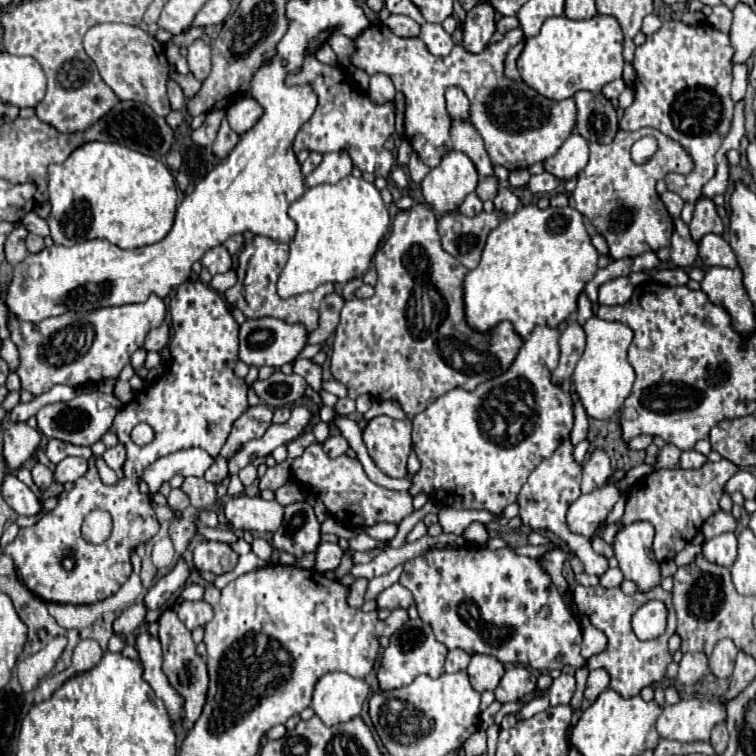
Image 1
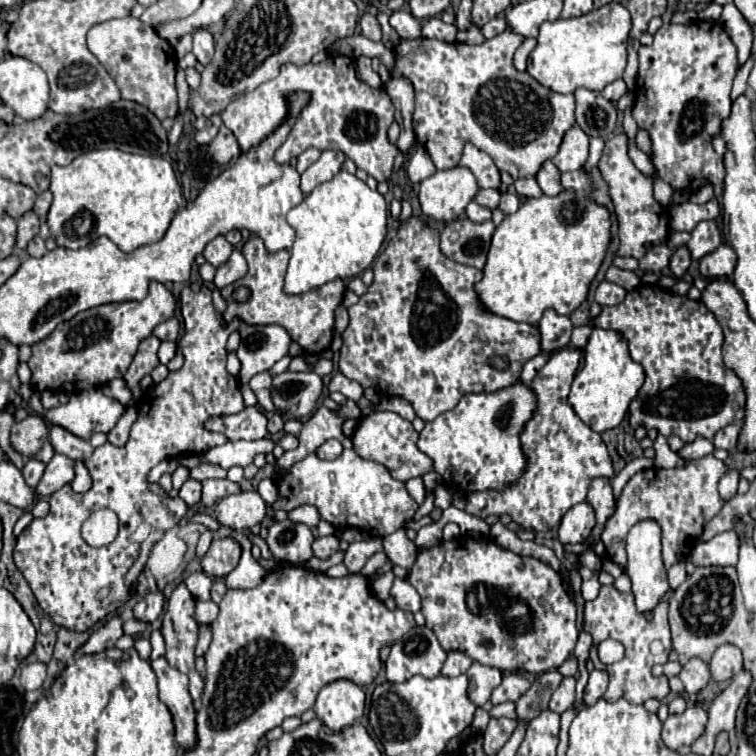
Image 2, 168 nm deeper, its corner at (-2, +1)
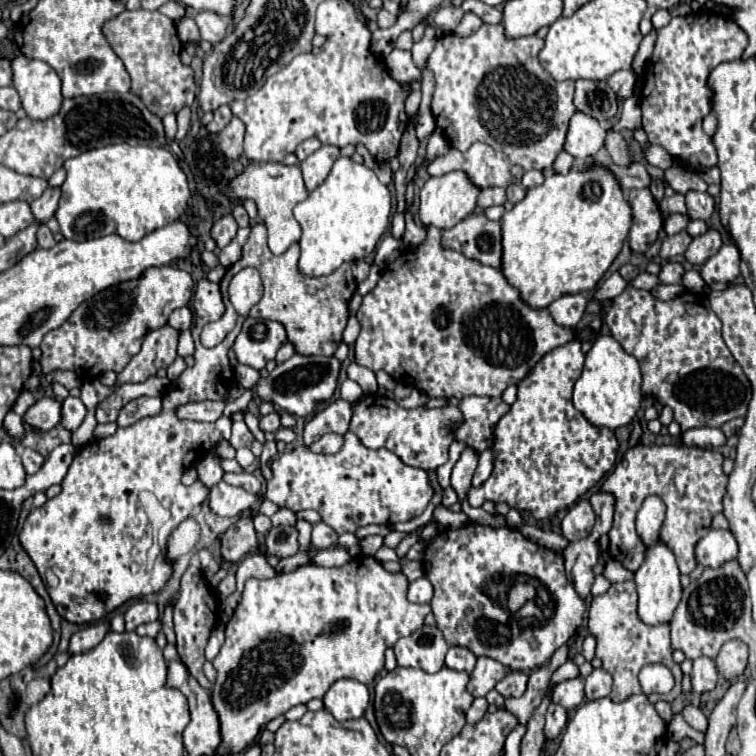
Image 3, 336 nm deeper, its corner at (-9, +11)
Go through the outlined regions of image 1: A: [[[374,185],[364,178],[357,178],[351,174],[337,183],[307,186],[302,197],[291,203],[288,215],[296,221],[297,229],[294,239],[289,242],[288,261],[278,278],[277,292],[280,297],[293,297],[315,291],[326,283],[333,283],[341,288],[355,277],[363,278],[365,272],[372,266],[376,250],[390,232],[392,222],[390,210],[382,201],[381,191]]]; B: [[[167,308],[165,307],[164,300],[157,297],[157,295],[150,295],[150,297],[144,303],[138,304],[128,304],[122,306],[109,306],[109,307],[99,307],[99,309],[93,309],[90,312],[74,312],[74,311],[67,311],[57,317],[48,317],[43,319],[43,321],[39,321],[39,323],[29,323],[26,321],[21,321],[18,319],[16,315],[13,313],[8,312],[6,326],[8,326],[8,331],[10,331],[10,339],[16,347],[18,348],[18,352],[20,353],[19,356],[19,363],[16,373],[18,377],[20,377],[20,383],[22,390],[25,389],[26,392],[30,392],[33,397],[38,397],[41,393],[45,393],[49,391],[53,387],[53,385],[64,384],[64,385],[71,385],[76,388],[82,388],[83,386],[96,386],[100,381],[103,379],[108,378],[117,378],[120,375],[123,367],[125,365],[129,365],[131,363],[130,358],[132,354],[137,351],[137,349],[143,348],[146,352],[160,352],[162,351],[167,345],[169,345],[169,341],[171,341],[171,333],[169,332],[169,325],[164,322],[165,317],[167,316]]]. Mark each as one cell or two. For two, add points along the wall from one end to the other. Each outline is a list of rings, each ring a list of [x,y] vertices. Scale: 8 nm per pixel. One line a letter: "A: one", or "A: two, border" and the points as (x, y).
A: one
B: two, border (163, 321), (147, 334), (142, 343), (143, 347)

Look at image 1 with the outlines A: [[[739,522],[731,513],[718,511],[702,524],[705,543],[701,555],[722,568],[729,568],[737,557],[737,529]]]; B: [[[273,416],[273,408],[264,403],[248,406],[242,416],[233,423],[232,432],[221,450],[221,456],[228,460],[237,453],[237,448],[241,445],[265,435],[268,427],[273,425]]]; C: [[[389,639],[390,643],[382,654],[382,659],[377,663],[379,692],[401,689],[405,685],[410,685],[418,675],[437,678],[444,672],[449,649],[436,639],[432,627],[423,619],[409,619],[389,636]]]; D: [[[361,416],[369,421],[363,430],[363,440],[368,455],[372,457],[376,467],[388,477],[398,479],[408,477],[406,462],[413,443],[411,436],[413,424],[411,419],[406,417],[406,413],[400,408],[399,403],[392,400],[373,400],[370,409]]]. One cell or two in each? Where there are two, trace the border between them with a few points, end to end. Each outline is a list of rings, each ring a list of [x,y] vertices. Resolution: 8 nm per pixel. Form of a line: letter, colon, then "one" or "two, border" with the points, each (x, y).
A: two, border (735, 532), (727, 530), (705, 540)
B: one
C: one
D: two, border (406, 418), (396, 419), (381, 414), (372, 418), (369, 422)

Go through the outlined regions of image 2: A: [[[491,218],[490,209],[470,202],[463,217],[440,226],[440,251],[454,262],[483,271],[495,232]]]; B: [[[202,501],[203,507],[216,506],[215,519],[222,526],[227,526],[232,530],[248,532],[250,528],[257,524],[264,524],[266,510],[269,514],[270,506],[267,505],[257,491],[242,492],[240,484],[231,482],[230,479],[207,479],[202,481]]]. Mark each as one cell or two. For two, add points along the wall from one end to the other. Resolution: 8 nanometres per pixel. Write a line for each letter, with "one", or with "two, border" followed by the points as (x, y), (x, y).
A: two, border (464, 216), (477, 223), (490, 221)
B: two, border (242, 492), (228, 494), (214, 503)

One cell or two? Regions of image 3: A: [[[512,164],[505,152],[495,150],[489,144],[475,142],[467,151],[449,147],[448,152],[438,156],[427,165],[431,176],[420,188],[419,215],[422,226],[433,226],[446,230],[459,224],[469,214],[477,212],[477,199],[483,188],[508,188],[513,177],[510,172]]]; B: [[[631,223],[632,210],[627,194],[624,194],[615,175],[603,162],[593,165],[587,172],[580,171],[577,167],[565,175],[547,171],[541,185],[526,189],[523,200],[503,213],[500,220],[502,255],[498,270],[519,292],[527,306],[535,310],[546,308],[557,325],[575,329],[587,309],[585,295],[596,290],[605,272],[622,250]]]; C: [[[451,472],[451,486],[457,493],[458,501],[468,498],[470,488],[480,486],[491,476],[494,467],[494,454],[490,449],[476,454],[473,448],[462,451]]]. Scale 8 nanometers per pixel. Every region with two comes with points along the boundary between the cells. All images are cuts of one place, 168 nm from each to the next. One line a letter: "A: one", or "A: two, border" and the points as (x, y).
A: two, border (431, 176), (460, 169), (480, 189)
B: two, border (585, 294), (565, 293), (557, 297), (548, 308)
C: two, border (478, 455), (477, 464), (471, 479), (472, 486)

